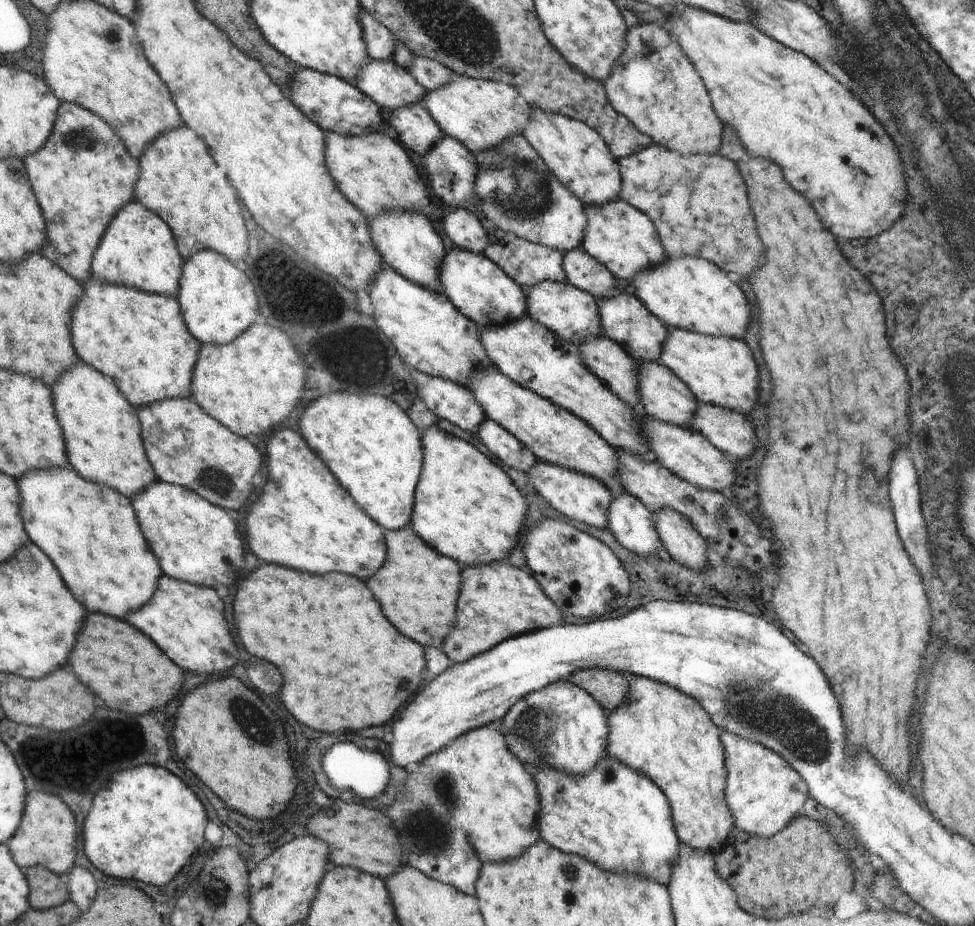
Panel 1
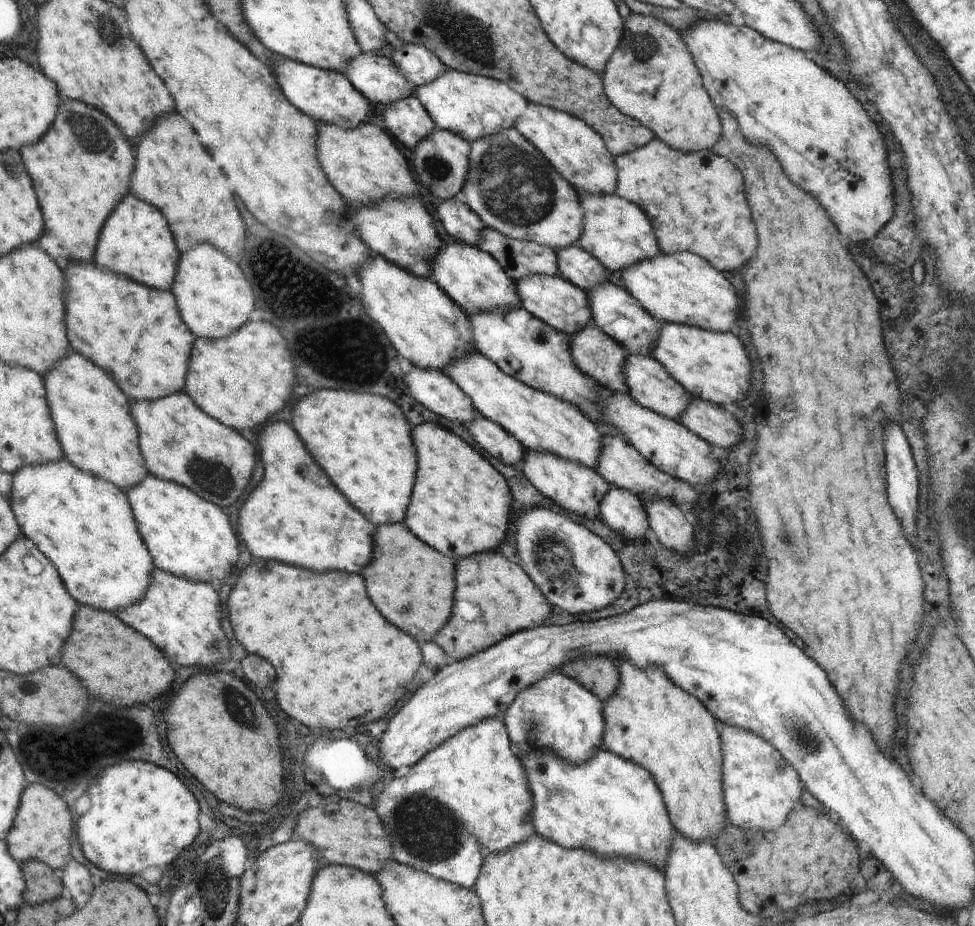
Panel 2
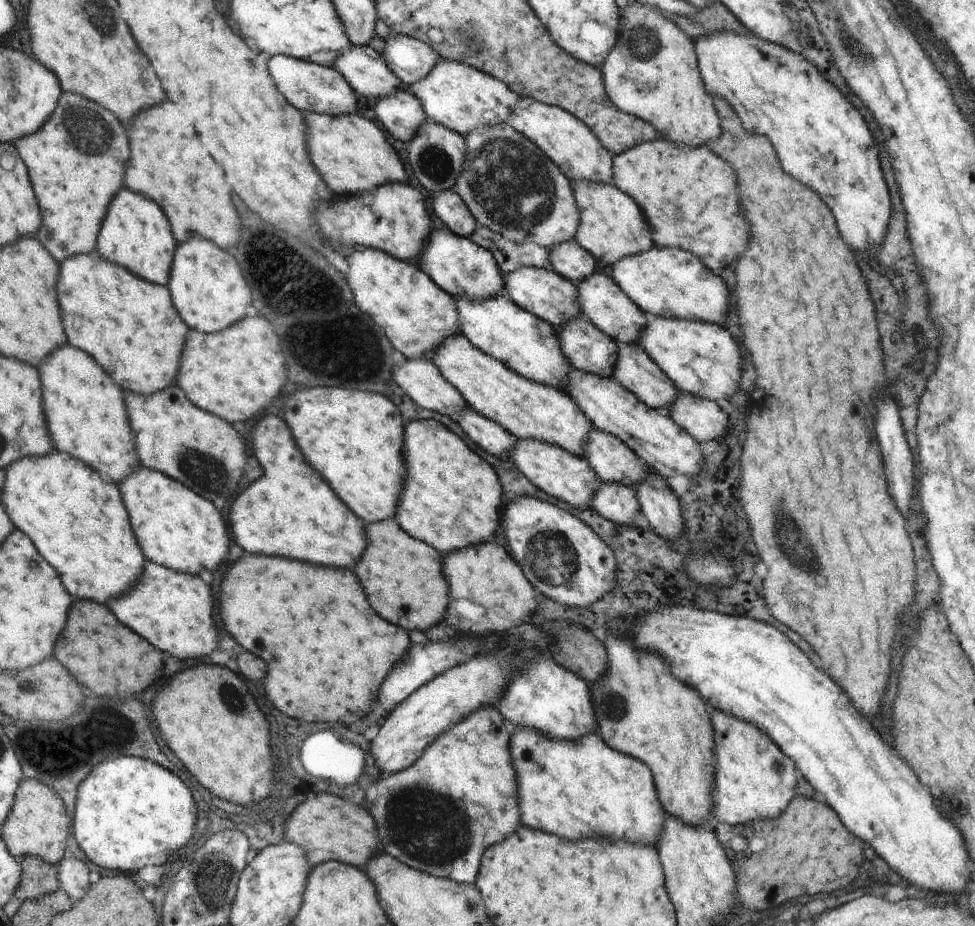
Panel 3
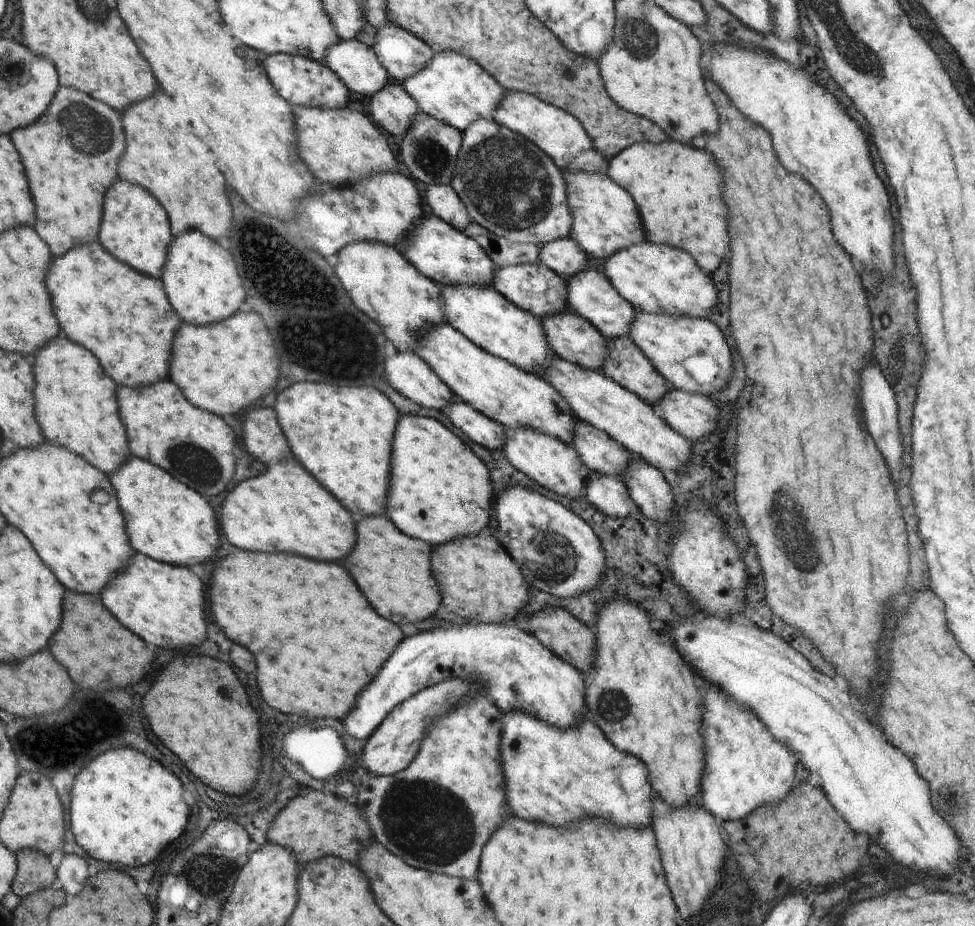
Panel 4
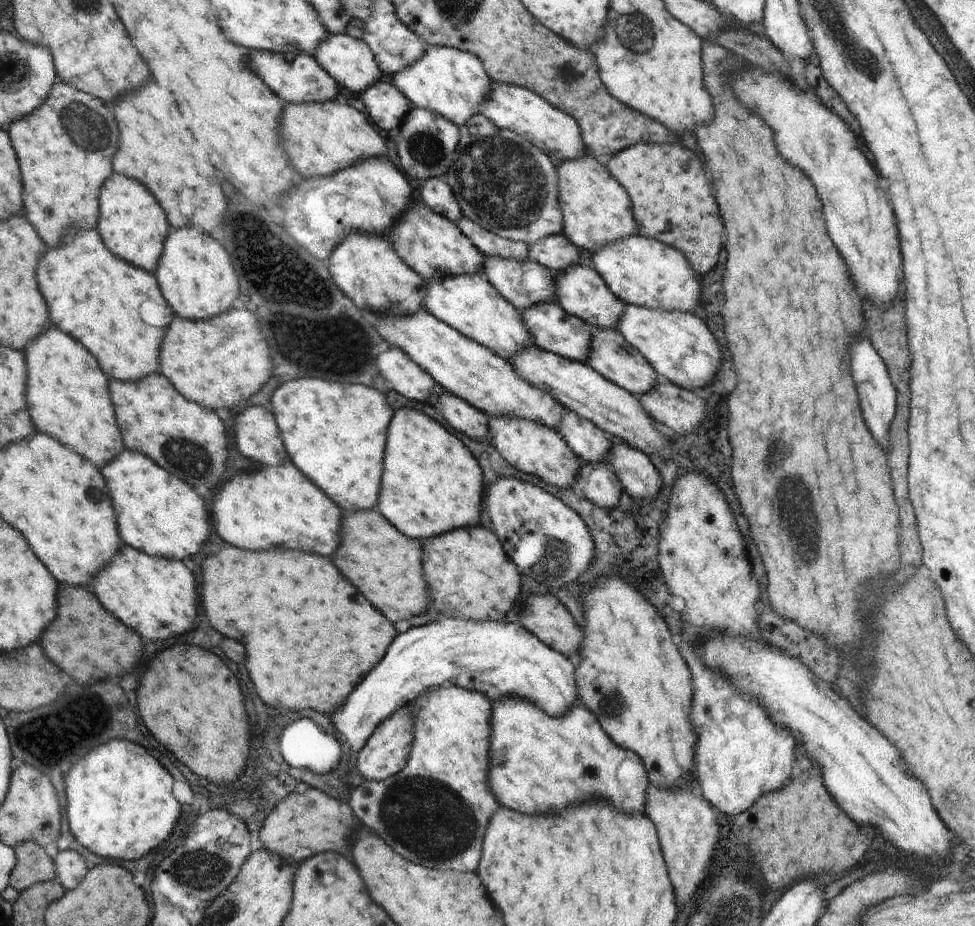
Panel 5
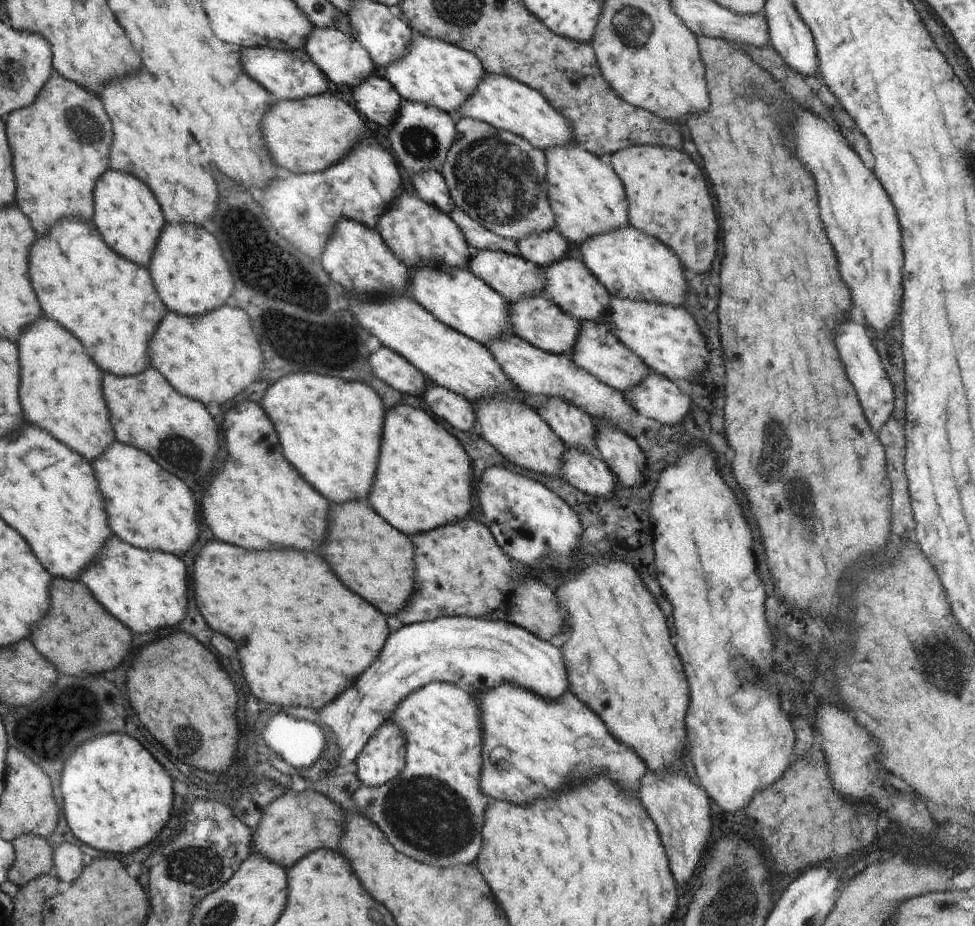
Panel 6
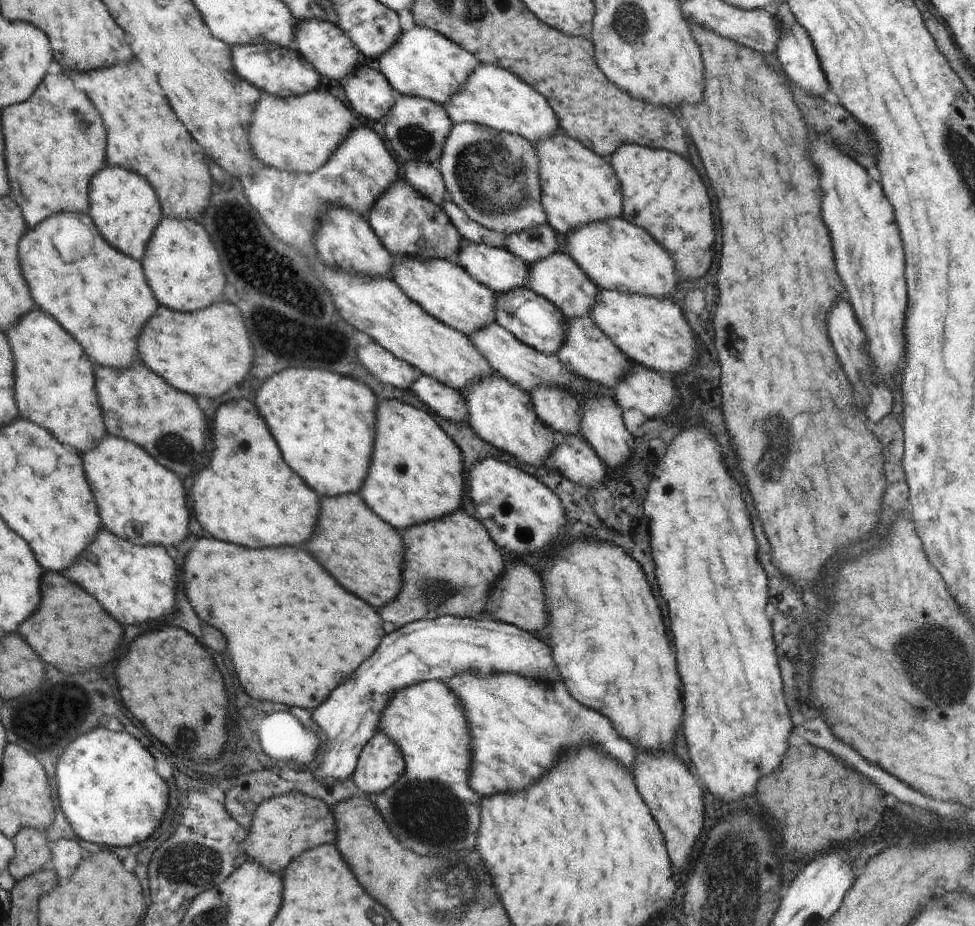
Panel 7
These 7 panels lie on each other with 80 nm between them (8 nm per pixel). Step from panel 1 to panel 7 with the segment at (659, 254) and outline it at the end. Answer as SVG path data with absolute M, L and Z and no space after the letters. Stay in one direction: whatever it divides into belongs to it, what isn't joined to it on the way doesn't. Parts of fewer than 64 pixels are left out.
M561 129L554 134L548 136L540 142L534 142L534 150L536 150L536 160L538 160L538 180L540 180L540 204L546 212L547 223L557 234L570 235L578 228L582 228L584 224L592 224L596 220L606 221L608 218L622 217L622 192L616 174L611 164L606 160L592 152L590 148L586 148L584 144L573 140L567 136Z

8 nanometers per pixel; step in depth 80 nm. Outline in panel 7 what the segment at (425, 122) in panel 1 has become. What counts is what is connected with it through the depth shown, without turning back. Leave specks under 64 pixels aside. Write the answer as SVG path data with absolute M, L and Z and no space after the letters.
M366 63L356 66L356 70L346 78L342 78L342 86L346 90L346 96L350 100L350 106L368 121L382 121L384 116L390 112L394 104L396 92L391 88L386 78L379 70L370 68Z

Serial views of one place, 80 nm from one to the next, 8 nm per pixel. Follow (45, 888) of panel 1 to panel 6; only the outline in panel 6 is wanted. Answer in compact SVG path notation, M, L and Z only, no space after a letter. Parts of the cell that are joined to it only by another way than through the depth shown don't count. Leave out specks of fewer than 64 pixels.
M24 834L11 841L15 846L15 863L8 872L7 880L16 887L35 880L38 876L51 875L52 850L42 836Z

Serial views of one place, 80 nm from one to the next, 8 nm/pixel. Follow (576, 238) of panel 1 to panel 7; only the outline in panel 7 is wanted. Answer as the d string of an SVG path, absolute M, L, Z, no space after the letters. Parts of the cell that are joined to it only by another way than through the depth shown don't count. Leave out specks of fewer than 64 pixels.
M462 122L453 126L446 136L440 158L436 163L448 198L477 224L500 232L502 235L523 232L547 224L546 212L540 204L540 180L538 180L538 160L534 145L520 136L499 132L481 124Z

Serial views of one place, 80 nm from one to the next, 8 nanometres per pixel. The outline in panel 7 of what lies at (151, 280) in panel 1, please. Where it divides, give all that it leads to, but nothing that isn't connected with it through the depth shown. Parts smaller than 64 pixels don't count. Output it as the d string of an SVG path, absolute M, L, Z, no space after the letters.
M106 166L102 172L98 172L90 184L88 184L90 202L92 202L92 220L96 220L96 226L100 228L103 237L118 249L126 253L133 260L143 260L146 255L147 245L150 243L158 224L163 218L163 210L160 210L160 202L152 186L142 178L140 174L134 176L134 172L124 170L120 166Z

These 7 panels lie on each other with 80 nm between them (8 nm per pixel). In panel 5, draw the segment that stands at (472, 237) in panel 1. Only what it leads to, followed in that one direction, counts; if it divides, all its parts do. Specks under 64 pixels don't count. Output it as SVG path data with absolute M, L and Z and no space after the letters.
M428 178L419 182L418 193L422 195L422 201L436 214L452 220L458 225L462 218L462 212L456 198L452 195L451 189L443 178Z

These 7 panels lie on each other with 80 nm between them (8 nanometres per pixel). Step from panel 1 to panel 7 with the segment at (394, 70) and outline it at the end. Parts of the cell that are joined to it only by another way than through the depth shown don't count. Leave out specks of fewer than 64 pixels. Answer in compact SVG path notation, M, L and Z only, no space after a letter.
M312 18L312 20L299 21L296 24L296 32L294 32L294 44L296 44L296 51L300 52L309 64L312 64L312 67L324 80L325 77L331 80L342 80L352 74L356 66L367 61L348 39L348 36L345 36L340 28L326 19Z

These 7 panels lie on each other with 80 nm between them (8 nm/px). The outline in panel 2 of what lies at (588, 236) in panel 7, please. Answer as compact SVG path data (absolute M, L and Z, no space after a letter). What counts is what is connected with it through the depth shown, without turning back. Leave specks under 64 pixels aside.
M681 251L673 254L656 254L654 258L646 258L638 264L632 264L621 271L621 278L624 282L625 290L638 300L638 304L648 312L652 317L660 318L663 322L672 322L677 324L688 324L688 326L698 326L704 330L713 332L730 332L736 326L738 320L738 296L734 292L732 296L732 284L718 272L714 270L704 258L690 254L690 252Z

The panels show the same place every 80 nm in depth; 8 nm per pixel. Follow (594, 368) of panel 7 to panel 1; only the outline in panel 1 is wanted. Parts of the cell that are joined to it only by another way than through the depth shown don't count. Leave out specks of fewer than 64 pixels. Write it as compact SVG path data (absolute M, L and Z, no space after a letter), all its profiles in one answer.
M638 362L638 394L642 411L660 422L668 422L674 426L690 427L697 400L680 378L676 378L666 366L658 362Z

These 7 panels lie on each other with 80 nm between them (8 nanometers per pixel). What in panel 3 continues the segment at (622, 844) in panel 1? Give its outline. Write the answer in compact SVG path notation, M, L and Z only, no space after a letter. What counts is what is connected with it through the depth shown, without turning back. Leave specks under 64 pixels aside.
M516 729L509 742L513 767L517 774L521 824L542 828L564 840L582 840L584 836L606 837L645 847L657 846L664 830L665 811L659 801L651 770L634 757L612 750L597 732L579 741L559 741L535 729Z

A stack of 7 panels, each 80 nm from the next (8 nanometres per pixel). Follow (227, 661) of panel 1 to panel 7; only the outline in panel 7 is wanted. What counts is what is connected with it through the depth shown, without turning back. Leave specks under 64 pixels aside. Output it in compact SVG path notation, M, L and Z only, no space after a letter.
M104 527L64 575L100 600L120 624L132 626L158 620L164 624L164 618L176 612L176 562L161 545L138 546Z

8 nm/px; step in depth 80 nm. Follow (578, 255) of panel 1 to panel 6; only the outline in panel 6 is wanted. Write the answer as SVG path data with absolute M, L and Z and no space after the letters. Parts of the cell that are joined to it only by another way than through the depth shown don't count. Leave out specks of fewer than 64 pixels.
M553 229L530 234L518 240L516 246L522 259L543 268L564 258L568 250L568 241L556 229Z

